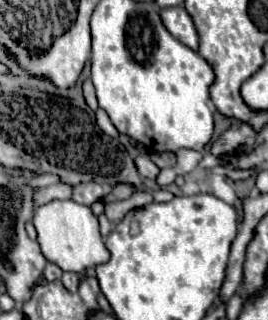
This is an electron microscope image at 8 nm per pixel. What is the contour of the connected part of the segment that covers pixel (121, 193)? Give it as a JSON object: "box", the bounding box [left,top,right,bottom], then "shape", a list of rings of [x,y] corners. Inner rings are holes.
{"box":[107,183,135,201],"shape":[[[119,183],[113,187],[113,193],[107,197],[107,201],[113,201],[113,199],[127,199],[135,189],[131,185],[125,185],[125,183]]]}

